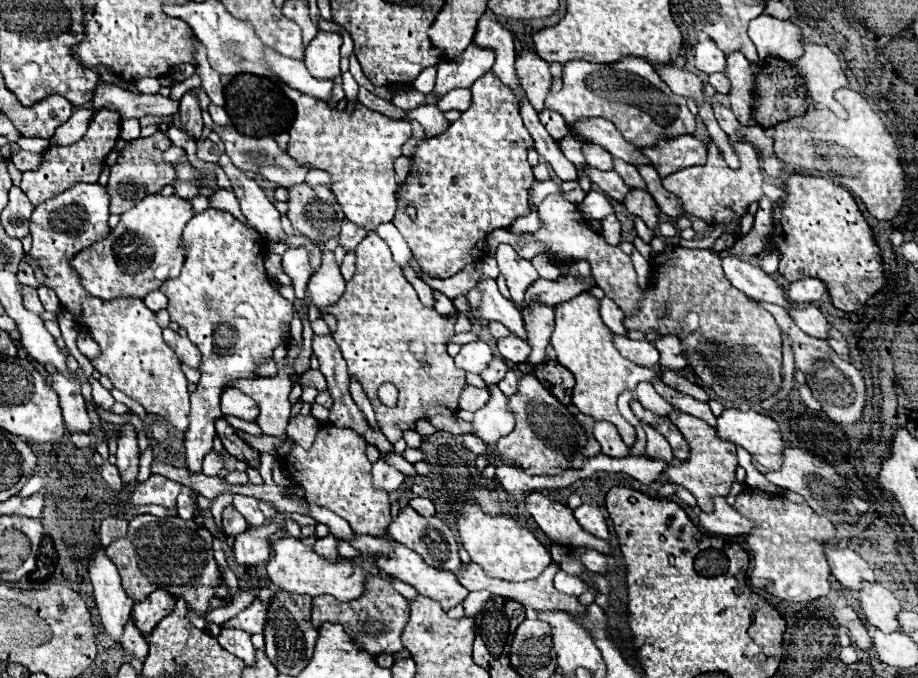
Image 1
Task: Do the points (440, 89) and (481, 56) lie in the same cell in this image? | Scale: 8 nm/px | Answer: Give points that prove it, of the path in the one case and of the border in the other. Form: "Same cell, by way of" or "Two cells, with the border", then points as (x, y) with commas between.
Same cell, by way of (454, 82)

